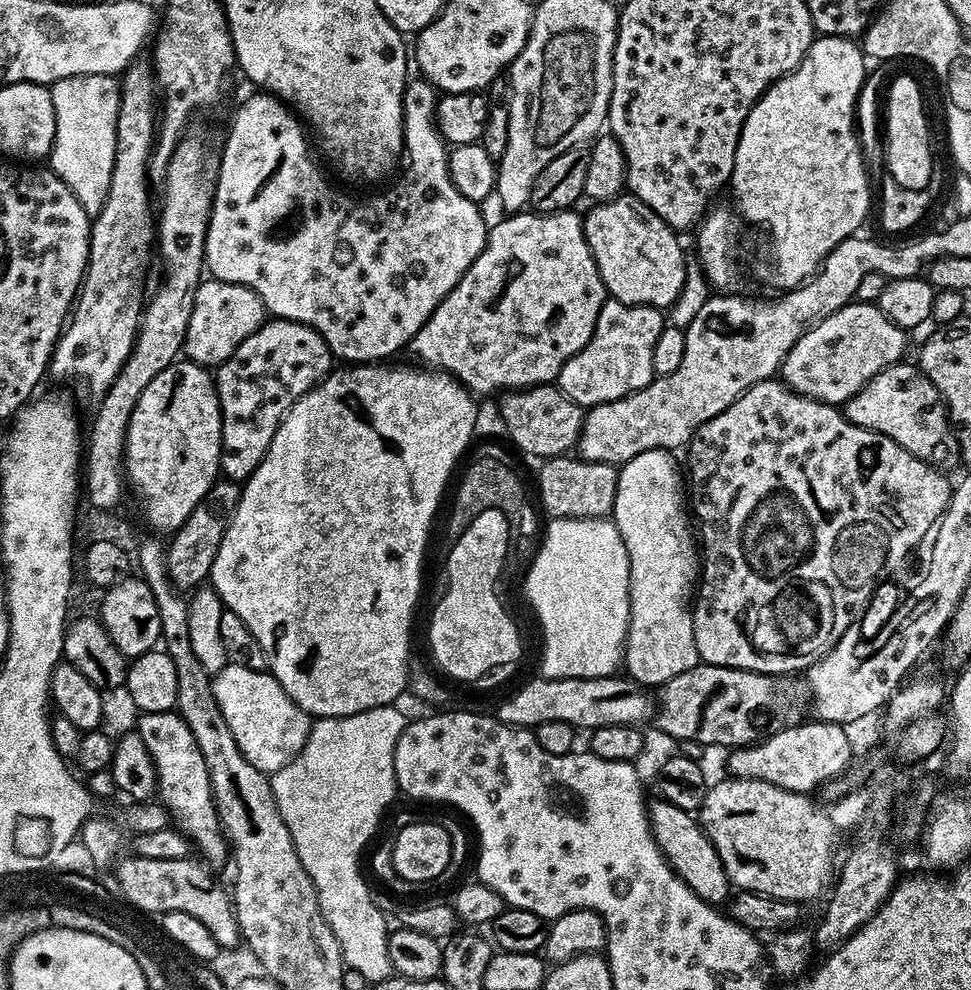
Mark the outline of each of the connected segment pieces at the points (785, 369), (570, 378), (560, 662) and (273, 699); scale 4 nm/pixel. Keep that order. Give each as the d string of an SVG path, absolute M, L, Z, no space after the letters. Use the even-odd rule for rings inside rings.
M851 302L802 334L786 354L778 372L783 383L800 396L821 400L823 404L843 406L851 396L858 394L858 390L862 390L862 386L866 386L866 382L870 382L870 378L874 378L874 374L905 359L904 347L908 340L904 336L907 336L905 329L886 318L886 314L882 314L882 310L875 303Z
M605 299L592 337L562 366L554 381L556 387L585 410L642 390L656 376L654 346L665 326L666 316L659 308Z
M611 519L551 521L544 545L532 560L524 588L544 631L544 661L539 675L546 680L558 678L598 678L613 675L621 667L628 639L628 555L626 546Z
M228 662L212 680L214 698L234 734L234 742L257 770L265 774L277 772L302 750L308 737L310 717L282 690L272 673Z

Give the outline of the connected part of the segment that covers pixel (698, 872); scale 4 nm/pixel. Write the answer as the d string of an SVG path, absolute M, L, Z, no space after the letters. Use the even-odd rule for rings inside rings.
M665 799L657 800L649 805L649 824L652 827L652 836L668 864L683 878L686 886L694 890L698 898L713 906L723 905L729 899L730 885L722 866L722 858L718 858L718 850L714 850L710 838L700 827L695 815Z

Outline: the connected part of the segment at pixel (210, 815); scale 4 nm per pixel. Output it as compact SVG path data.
M145 712L139 717L138 731L146 750L149 751L153 766L156 768L156 786L158 799L164 803L166 811L172 815L171 823L175 825L188 838L189 841L201 852L209 865L217 866L230 856L230 844L220 822L220 815L216 812L216 799L212 794L212 775L208 773L206 758L202 758L202 750L198 742L194 742L194 734L190 734L190 726L181 718L179 712Z

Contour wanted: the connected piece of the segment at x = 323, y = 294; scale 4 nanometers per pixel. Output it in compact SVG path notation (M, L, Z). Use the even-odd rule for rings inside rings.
M423 78L414 80L404 90L404 152L406 160L408 156L408 169L405 170L404 177L397 182L396 188L382 193L381 196L372 196L369 200L355 200L354 197L339 192L334 185L328 184L327 178L320 173L319 166L308 157L308 144L304 141L305 129L302 127L301 121L293 115L289 105L285 104L283 100L263 90L257 91L255 93L257 96L250 97L237 110L236 117L232 120L232 129L228 132L228 141L223 141L222 144L220 173L212 203L210 226L206 234L204 262L207 271L215 279L225 280L231 284L241 284L254 290L265 309L273 317L310 325L315 332L322 334L333 357L337 361L344 360L340 362L384 362L389 359L387 356L394 355L403 344L405 347L414 338L414 334L418 334L420 327L432 317L432 311L444 301L446 294L450 294L450 290L454 290L454 286L462 278L462 274L472 265L474 258L478 258L478 254L484 248L484 243L488 241L489 225L484 224L484 216L480 213L481 205L462 195L450 179L449 149L440 137L440 131L437 130L434 119L438 99L437 89Z

